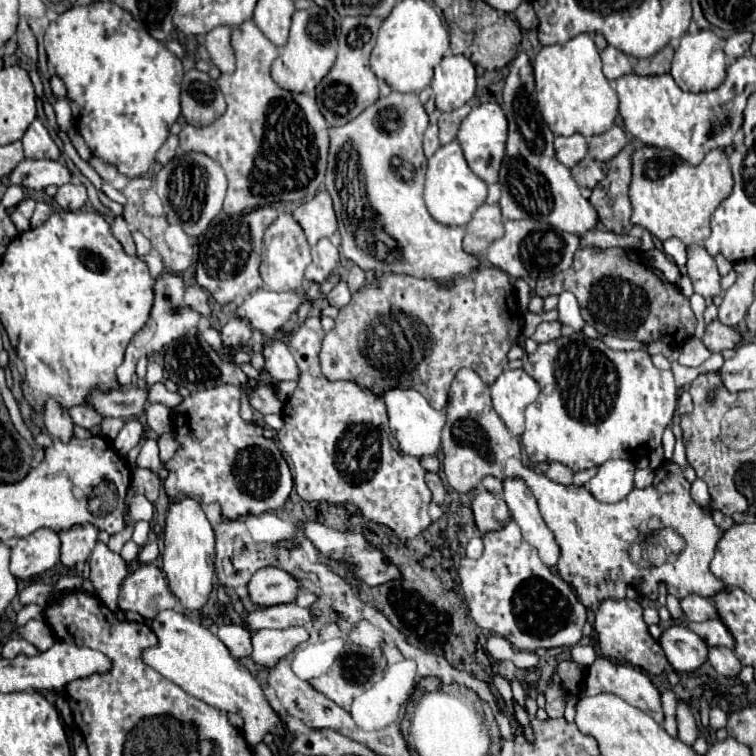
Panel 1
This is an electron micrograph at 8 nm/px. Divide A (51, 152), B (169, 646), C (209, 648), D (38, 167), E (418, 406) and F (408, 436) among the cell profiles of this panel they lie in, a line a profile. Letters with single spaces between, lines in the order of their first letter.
A
B C
D
E F

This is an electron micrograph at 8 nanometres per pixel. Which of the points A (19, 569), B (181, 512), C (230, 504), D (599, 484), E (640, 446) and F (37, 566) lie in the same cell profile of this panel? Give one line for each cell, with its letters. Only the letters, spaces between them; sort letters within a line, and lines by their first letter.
A F
B
C
D
E

